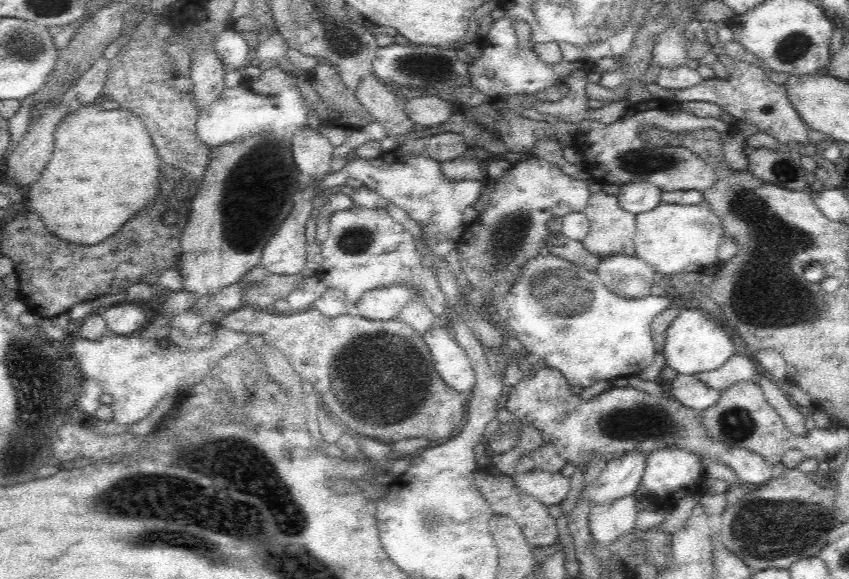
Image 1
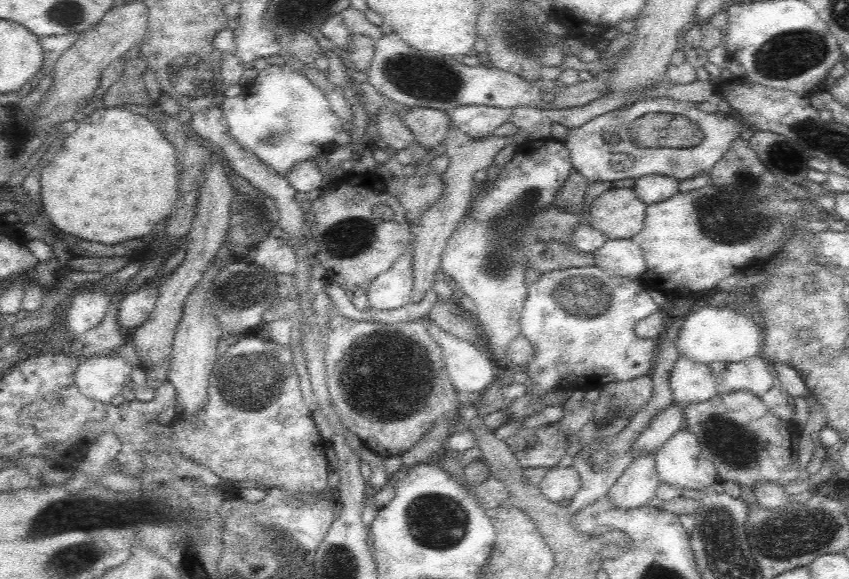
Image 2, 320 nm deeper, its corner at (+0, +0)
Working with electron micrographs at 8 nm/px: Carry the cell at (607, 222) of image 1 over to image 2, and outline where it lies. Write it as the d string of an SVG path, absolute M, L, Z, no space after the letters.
M611 188L591 203L588 222L610 240L632 238L642 230L646 207L634 188Z

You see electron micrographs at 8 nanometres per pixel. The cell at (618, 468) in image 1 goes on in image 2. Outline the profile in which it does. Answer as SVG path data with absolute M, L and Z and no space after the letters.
M673 403L666 409L658 414L658 417L655 417L648 428L634 441L633 451L636 455L658 450L676 431L680 430L682 419L685 418L682 406Z

